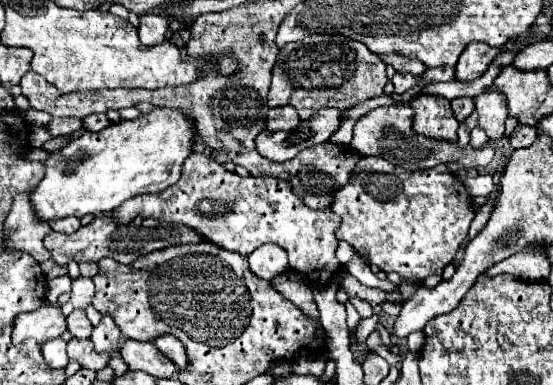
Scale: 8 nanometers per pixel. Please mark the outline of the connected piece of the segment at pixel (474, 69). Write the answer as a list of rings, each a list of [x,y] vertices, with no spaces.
[[[480,41],[470,43],[464,53],[458,59],[456,65],[456,79],[458,81],[472,81],[478,79],[488,65],[494,61],[494,57],[500,53],[500,49],[494,49],[490,45],[482,45]]]

